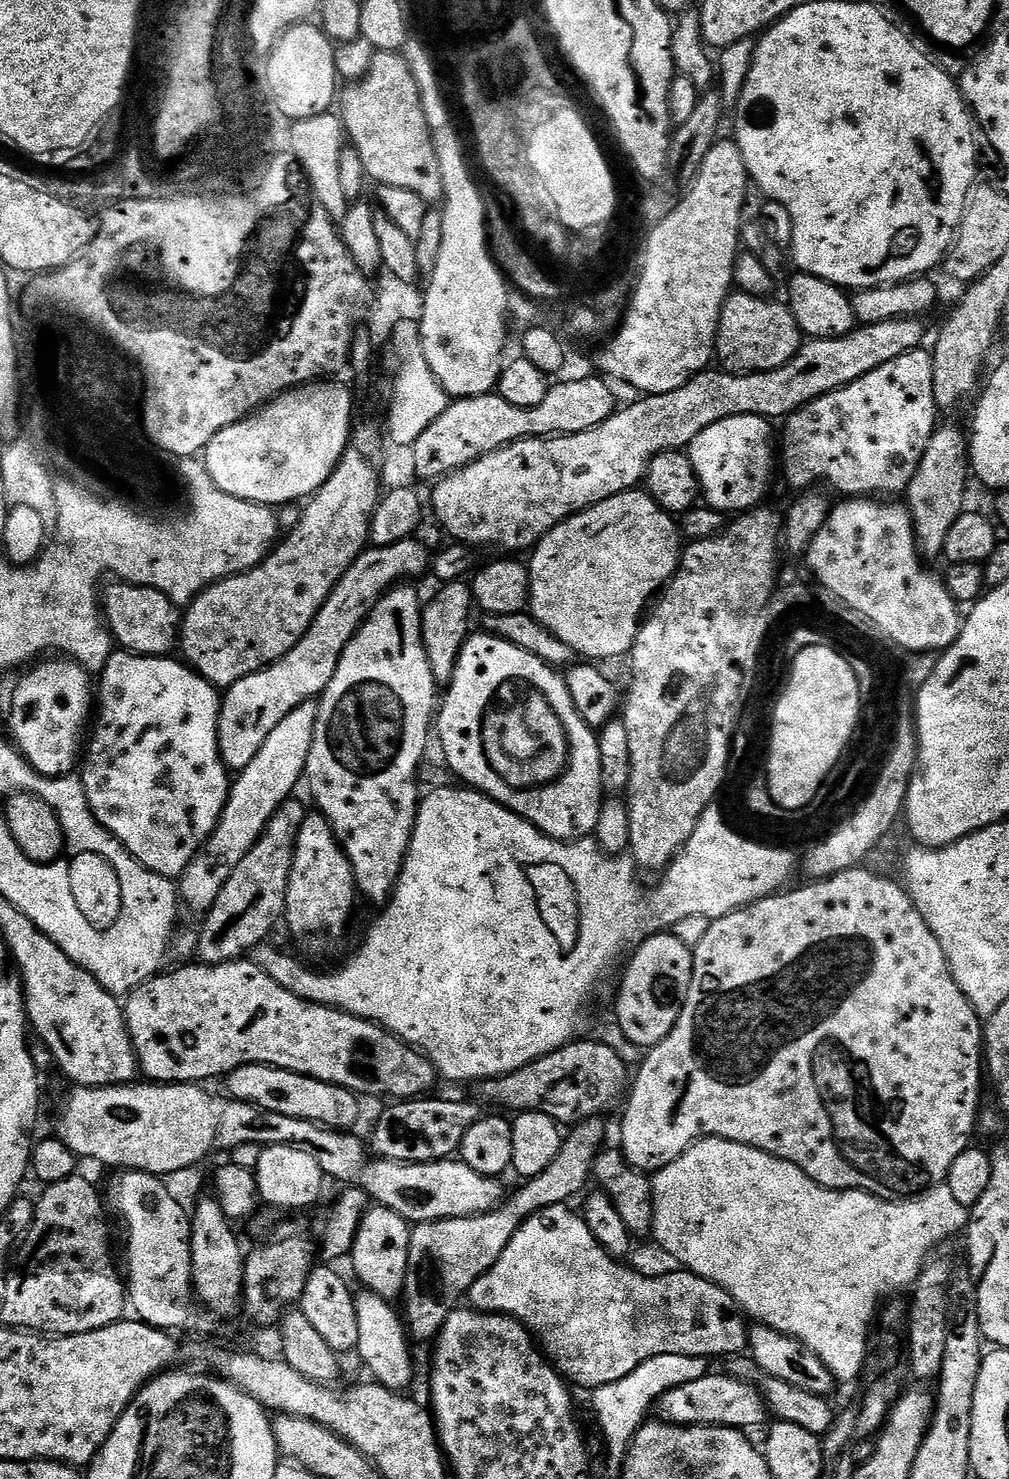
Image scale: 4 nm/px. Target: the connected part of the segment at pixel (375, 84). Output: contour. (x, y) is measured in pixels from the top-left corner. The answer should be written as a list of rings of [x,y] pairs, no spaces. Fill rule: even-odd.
[[[377,52],[367,74],[362,79],[349,83],[347,87],[345,92],[343,89],[338,108],[341,108],[339,111],[342,113],[347,139],[351,147],[358,150],[367,179],[377,180],[377,185],[385,188],[410,190],[426,202],[439,201],[444,194],[442,170],[438,166],[414,74],[410,74],[410,66],[403,55],[395,52]]]

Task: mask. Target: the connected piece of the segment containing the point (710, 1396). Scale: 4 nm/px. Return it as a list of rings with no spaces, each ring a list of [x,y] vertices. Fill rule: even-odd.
[[[707,1374],[698,1381],[687,1382],[660,1395],[655,1401],[654,1412],[665,1424],[683,1424],[685,1426],[719,1426],[749,1430],[763,1425],[769,1419],[768,1407],[764,1399],[751,1384],[744,1384],[732,1376]]]

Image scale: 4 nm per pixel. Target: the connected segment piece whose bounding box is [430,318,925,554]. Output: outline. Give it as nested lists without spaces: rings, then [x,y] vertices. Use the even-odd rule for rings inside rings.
[[[909,318],[906,320],[891,320],[890,322],[878,322],[877,324],[865,324],[857,327],[856,331],[843,336],[842,338],[826,338],[825,340],[809,339],[807,342],[801,343],[799,352],[790,362],[786,362],[781,368],[775,368],[769,372],[750,372],[747,374],[737,374],[734,372],[726,372],[723,370],[705,370],[699,372],[697,376],[693,376],[691,380],[686,382],[686,386],[682,386],[678,390],[674,390],[670,394],[658,394],[657,396],[645,395],[635,403],[629,403],[627,406],[621,407],[613,412],[606,422],[602,422],[598,426],[594,426],[585,432],[573,432],[571,434],[561,434],[558,436],[549,436],[547,438],[533,438],[531,440],[519,440],[513,444],[507,444],[504,448],[500,448],[497,452],[478,458],[473,464],[468,464],[464,468],[458,468],[455,472],[444,477],[442,480],[435,481],[432,492],[432,504],[430,500],[430,512],[436,515],[436,520],[452,535],[453,541],[459,542],[465,546],[477,546],[481,544],[484,548],[501,548],[501,553],[504,554],[520,554],[516,552],[527,553],[529,550],[539,544],[542,537],[550,531],[554,526],[558,526],[564,520],[569,520],[577,512],[583,512],[586,508],[593,508],[598,502],[602,502],[606,498],[614,498],[623,492],[631,492],[637,487],[636,484],[645,479],[648,475],[648,463],[658,454],[663,452],[674,452],[677,450],[687,449],[689,444],[694,442],[694,438],[698,438],[698,434],[702,434],[702,430],[706,430],[706,426],[714,426],[714,422],[718,422],[722,418],[734,418],[735,416],[763,416],[765,418],[773,418],[772,416],[781,416],[787,418],[793,412],[803,408],[812,400],[817,400],[819,396],[825,396],[831,392],[836,392],[839,388],[844,388],[850,382],[854,382],[858,378],[862,378],[866,374],[870,374],[870,370],[878,370],[878,366],[886,366],[886,362],[894,362],[894,358],[902,358],[902,354],[907,352],[917,351],[921,347],[920,344],[924,340],[924,323],[920,318]]]

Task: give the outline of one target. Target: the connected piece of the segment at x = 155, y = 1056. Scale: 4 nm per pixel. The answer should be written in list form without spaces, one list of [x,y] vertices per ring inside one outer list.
[[[241,958],[225,964],[195,962],[154,976],[129,992],[123,1001],[124,1021],[136,1051],[136,1062],[149,1081],[158,1084],[191,1084],[208,1082],[247,1064],[268,1064],[285,1068],[327,1084],[337,1084],[361,1097],[392,1096],[393,1101],[423,1097],[438,1081],[436,1067],[423,1052],[399,1040],[392,1032],[343,1012],[306,1002],[290,990],[282,990],[270,974],[266,974],[251,959]]]

